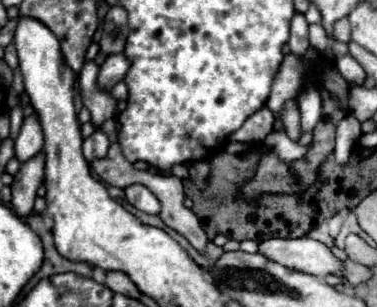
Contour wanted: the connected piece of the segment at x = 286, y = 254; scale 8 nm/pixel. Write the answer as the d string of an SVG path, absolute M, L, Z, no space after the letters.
M267 239L259 245L259 253L267 259L285 265L289 269L325 277L337 275L345 277L345 265L339 261L331 249L315 239Z

